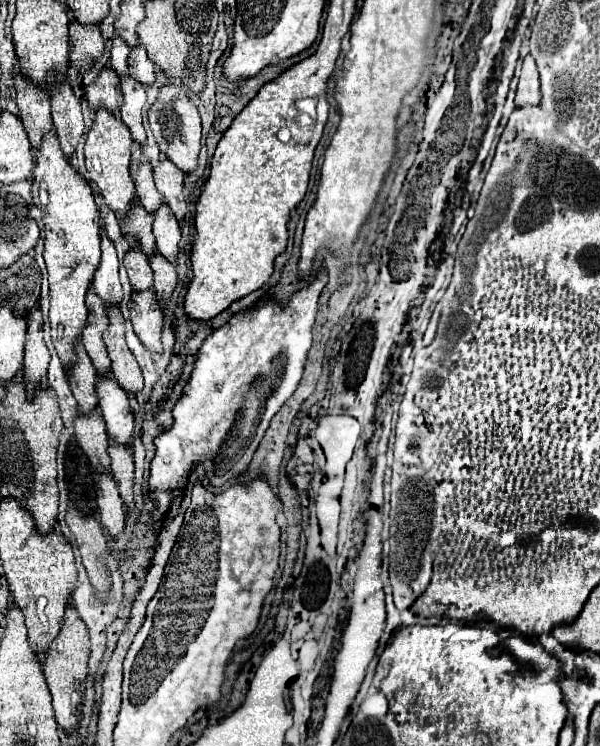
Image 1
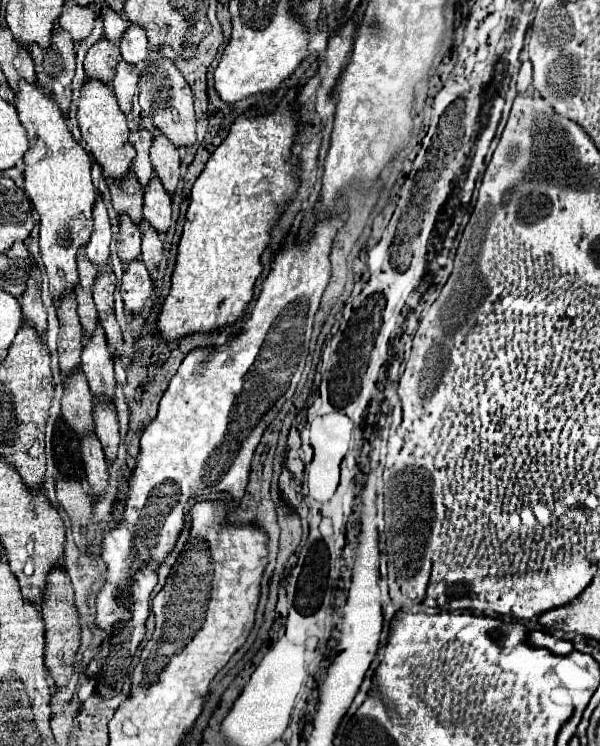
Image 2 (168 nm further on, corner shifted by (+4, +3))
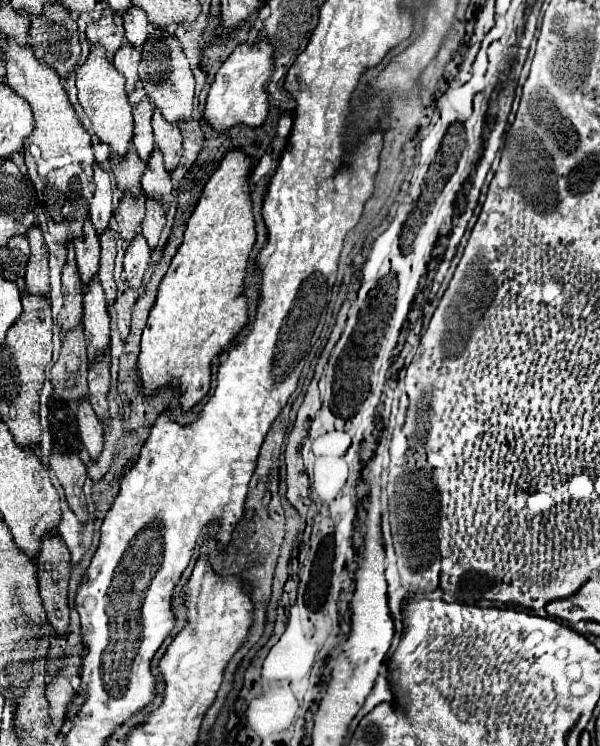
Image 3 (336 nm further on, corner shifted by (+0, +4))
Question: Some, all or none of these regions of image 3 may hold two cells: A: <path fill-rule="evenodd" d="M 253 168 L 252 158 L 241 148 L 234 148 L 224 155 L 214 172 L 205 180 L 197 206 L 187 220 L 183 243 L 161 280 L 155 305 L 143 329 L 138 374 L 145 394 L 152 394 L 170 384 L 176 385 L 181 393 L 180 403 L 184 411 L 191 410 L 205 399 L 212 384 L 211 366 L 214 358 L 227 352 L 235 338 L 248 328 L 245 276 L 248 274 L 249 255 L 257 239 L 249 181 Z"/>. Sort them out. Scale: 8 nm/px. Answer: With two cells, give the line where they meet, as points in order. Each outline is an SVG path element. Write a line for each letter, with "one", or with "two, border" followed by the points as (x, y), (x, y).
A: one

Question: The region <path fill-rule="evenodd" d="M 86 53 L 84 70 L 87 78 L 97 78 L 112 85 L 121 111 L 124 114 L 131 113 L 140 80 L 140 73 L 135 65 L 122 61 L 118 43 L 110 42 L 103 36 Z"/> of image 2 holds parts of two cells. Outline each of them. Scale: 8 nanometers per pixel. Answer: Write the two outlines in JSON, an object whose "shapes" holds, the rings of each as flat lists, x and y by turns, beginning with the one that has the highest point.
{"shapes":[[[101,36,86,53,84,70,87,78,97,78,107,85,112,85,115,67,122,61,118,43,110,42]],[[119,61,115,67,115,77,112,81,112,90,115,91,119,107,124,114,131,113,132,102,140,80,135,65]]]}

